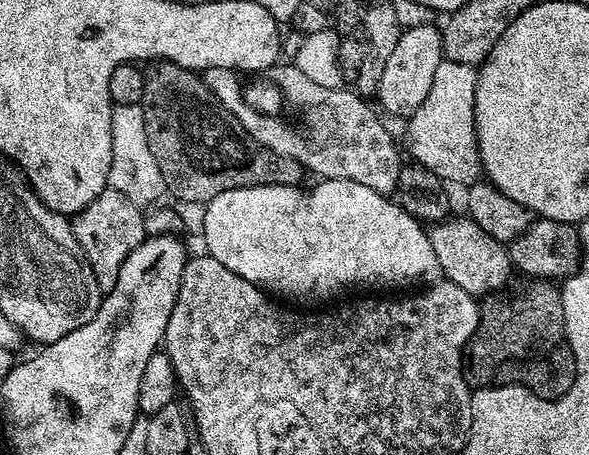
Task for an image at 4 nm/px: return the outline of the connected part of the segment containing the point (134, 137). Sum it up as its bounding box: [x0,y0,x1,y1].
[107,104,165,206]

